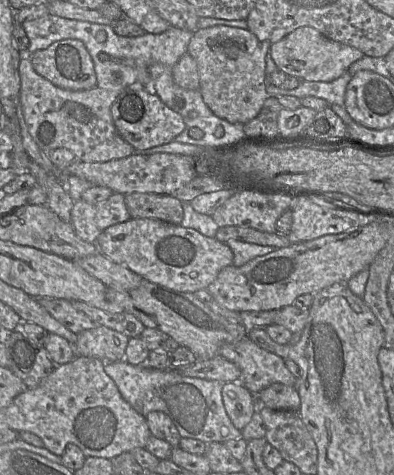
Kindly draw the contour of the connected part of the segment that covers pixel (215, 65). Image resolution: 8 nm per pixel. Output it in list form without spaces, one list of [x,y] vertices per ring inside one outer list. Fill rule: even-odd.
[[[212,26],[193,33],[188,53],[198,67],[202,98],[217,117],[246,124],[259,114],[268,98],[265,67],[270,47],[269,41],[261,41],[248,29]]]

